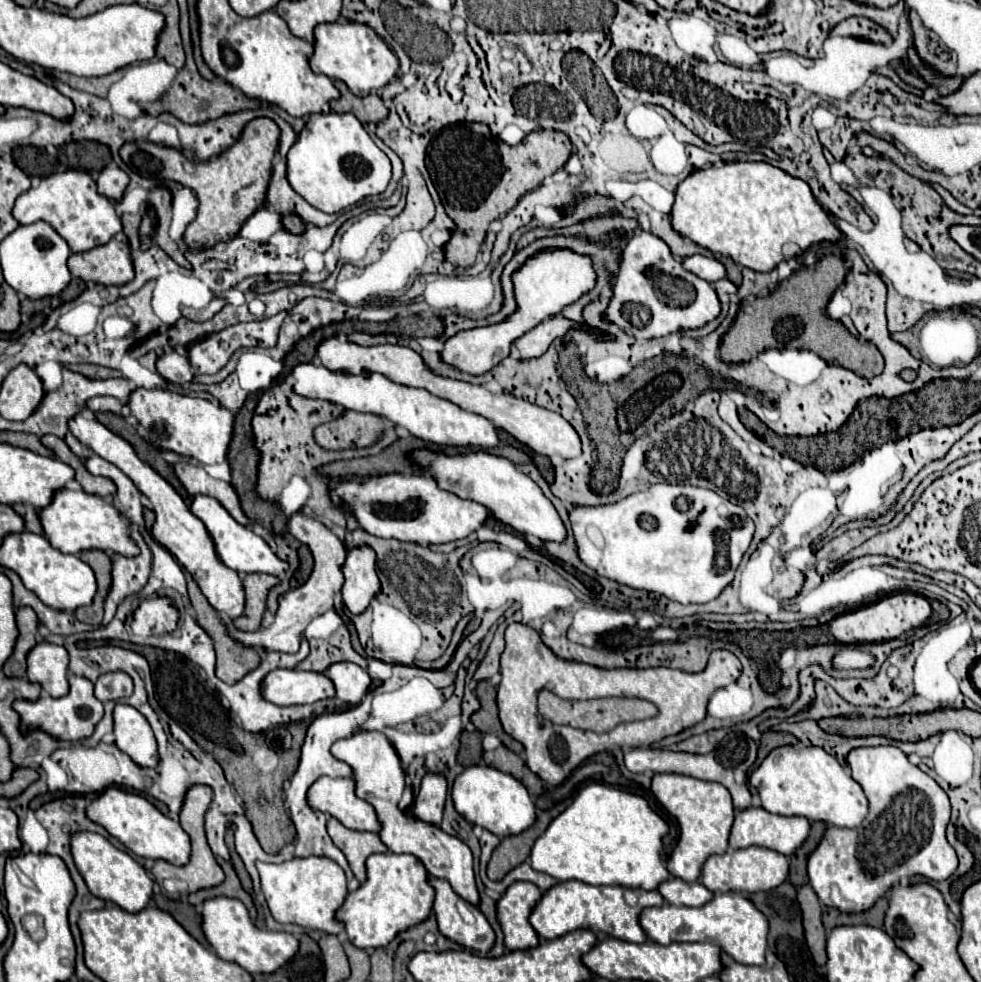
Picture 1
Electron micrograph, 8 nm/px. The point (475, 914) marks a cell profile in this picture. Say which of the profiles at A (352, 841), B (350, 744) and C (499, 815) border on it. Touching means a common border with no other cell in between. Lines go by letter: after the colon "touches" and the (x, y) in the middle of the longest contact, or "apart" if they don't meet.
A: apart
B: touches (453, 890)
C: apart

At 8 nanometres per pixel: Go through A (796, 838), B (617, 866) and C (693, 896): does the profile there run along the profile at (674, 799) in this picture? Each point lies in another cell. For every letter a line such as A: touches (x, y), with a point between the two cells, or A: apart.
A: touches (731, 829)
B: touches (667, 867)
C: touches (683, 879)

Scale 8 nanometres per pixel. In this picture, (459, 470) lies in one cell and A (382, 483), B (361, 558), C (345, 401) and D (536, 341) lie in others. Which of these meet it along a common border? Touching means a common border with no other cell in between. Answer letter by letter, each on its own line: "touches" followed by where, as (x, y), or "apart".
A: touches (457, 494)
B: apart
C: touches (481, 449)
D: apart

